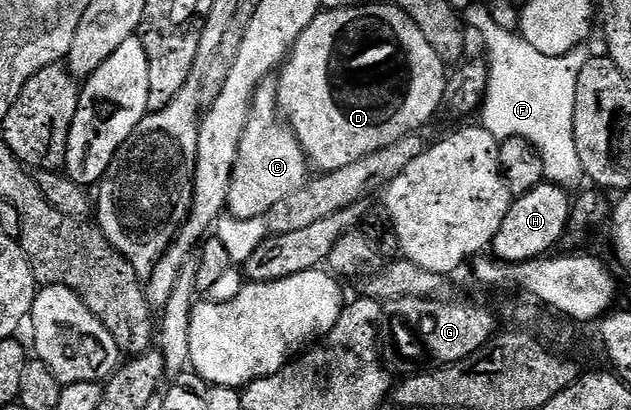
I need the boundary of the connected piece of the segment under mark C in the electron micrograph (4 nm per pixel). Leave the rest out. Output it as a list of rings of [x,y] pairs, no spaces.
[[[263,80],[254,92],[250,106],[250,118],[244,127],[236,163],[230,180],[230,190],[226,196],[229,216],[240,219],[265,217],[284,195],[292,195],[308,180],[308,158],[298,142],[293,129],[280,116],[278,107],[278,86],[273,80]]]

